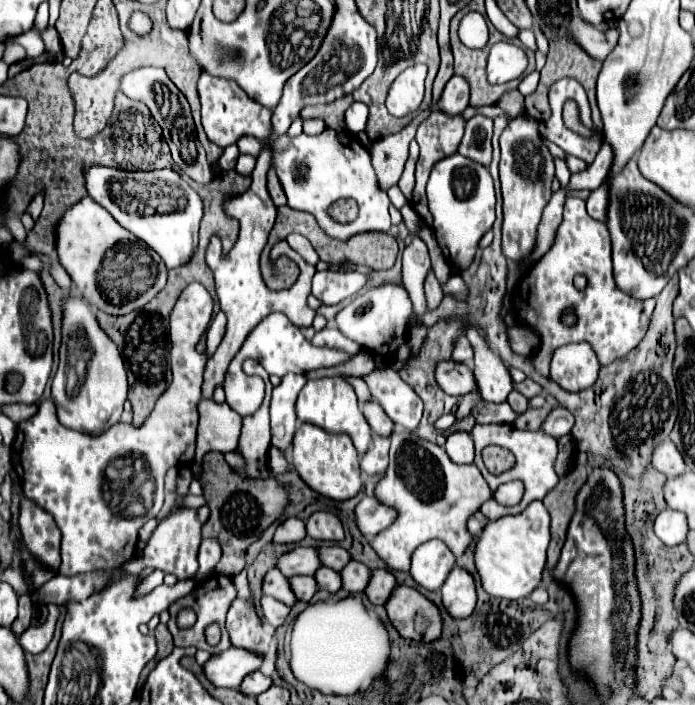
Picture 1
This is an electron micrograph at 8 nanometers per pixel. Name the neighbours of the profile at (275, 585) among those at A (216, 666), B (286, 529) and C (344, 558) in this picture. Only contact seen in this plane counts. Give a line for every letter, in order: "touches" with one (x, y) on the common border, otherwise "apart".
A: apart
B: apart
C: apart

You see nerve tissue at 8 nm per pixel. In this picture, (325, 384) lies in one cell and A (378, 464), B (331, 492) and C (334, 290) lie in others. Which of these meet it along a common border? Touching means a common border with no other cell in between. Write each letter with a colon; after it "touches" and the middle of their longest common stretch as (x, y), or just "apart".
A: touches (368, 448)
B: touches (334, 432)
C: apart

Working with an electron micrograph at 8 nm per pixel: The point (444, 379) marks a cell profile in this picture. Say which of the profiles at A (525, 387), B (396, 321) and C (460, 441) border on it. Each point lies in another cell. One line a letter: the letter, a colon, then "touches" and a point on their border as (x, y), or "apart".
A: apart
B: apart
C: apart

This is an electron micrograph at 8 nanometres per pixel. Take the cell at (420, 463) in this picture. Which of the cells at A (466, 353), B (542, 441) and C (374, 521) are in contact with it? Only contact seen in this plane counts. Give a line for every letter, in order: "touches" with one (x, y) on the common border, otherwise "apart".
A: apart
B: touches (483, 476)
C: touches (391, 523)

